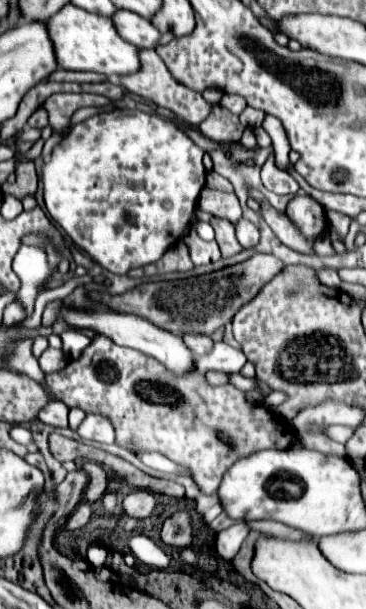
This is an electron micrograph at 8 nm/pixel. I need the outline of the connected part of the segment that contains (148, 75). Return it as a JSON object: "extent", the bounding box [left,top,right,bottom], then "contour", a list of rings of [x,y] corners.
{"extent":[119,49,211,125],"contour":[[[141,49],[141,71],[135,71],[133,75],[121,75],[119,79],[121,79],[121,85],[125,85],[129,93],[151,99],[157,107],[165,107],[173,111],[177,119],[181,119],[187,125],[199,125],[211,113],[211,105],[199,93],[187,89],[185,85],[177,83],[171,77],[169,69],[165,67],[165,63],[161,63],[161,57],[155,53],[155,49]]]}

